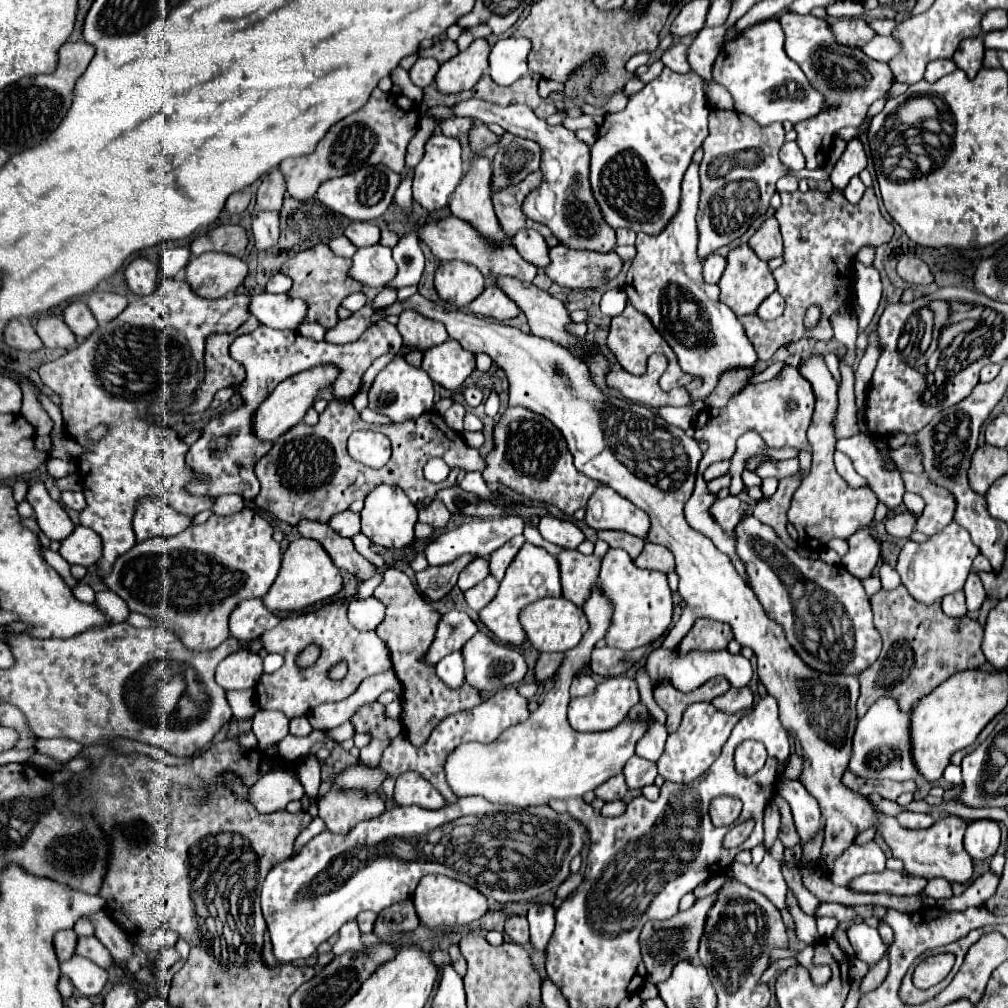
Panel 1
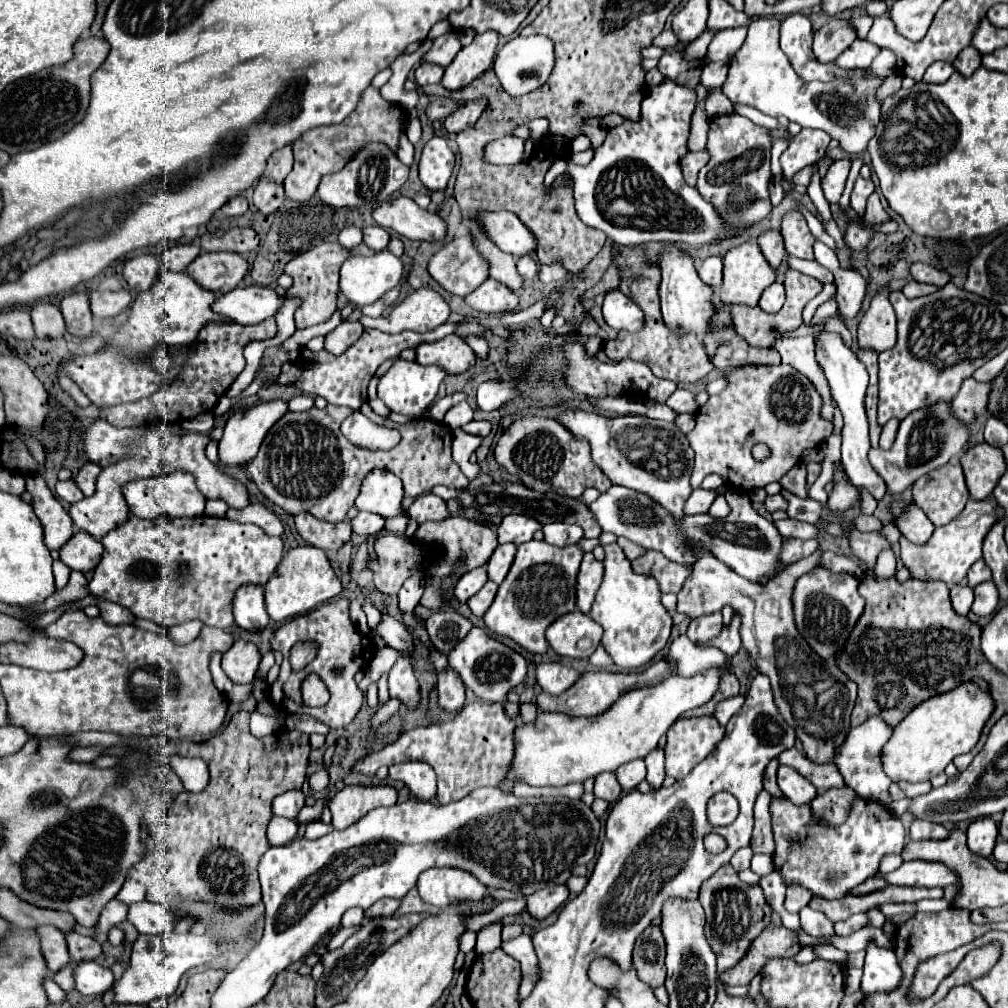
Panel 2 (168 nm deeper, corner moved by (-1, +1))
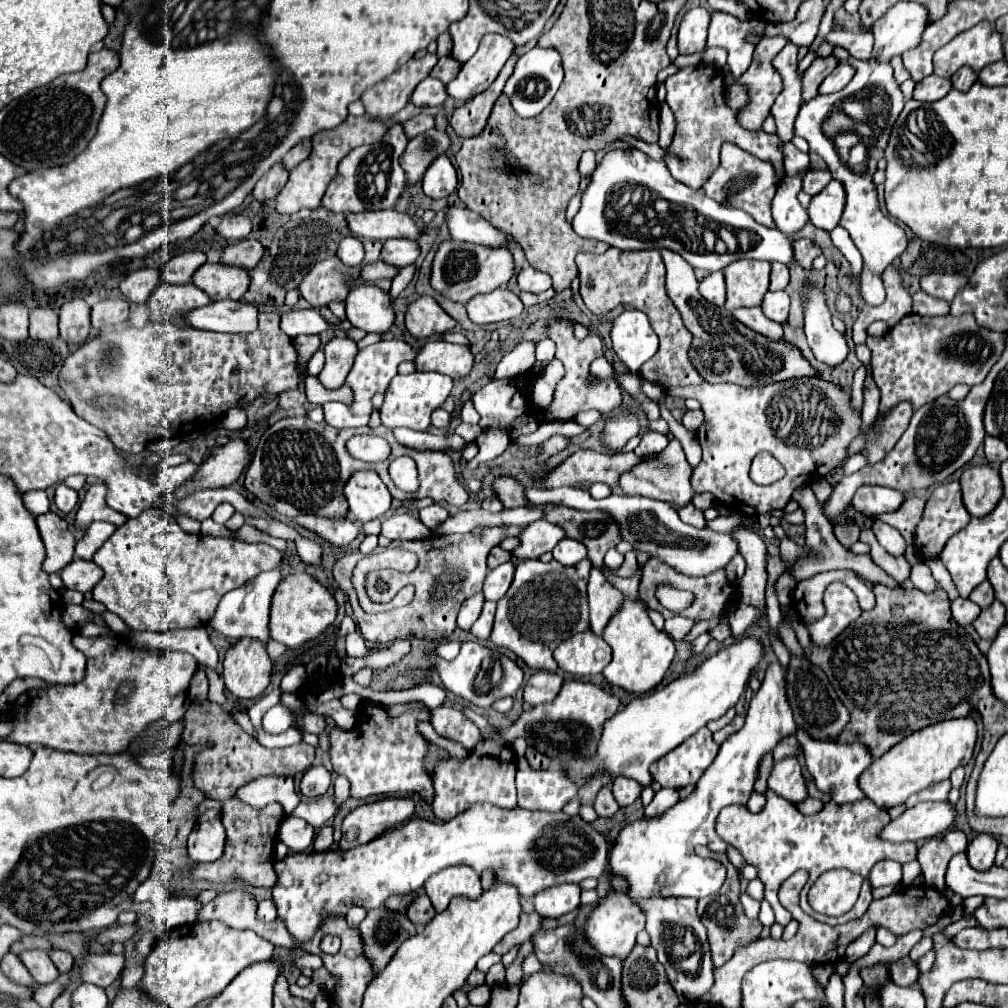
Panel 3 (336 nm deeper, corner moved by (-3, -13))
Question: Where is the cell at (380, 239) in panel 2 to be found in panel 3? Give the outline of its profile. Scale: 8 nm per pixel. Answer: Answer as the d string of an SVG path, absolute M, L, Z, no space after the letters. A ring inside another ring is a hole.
M393 238L393 240L387 240L383 244L383 250L381 250L381 258L385 264L391 264L391 266L409 266L417 260L421 248L419 248L419 242L417 240L409 240L409 238Z

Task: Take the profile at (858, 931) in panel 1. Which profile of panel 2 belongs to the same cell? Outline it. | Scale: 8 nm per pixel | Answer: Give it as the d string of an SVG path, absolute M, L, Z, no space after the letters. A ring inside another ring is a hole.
M869 942L865 948L865 966L861 988L869 996L873 992L891 992L901 982L901 968L891 948L881 948Z

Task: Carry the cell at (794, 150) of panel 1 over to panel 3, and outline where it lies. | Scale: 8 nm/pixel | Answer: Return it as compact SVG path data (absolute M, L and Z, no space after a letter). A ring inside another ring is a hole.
M803 174L785 178L771 204L771 216L773 216L775 228L787 236L793 236L795 232L799 232L809 220L807 212L797 200L797 192L801 190L801 180L803 180Z

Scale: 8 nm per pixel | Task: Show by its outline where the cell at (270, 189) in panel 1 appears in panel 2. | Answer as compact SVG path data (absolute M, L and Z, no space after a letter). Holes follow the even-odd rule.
M287 146L287 148L281 148L275 154L271 154L263 176L267 180L273 180L275 184L283 184L283 180L291 172L291 166L293 166L293 154L291 154L291 146Z

